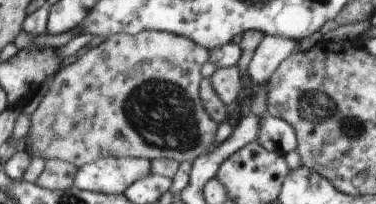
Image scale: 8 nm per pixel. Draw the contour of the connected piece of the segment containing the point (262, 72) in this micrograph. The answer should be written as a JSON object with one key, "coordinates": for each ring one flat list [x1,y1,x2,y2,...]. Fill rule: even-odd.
{"coordinates":[[265,35,261,44,257,46,255,54,247,68,251,82,261,85,277,70,285,58,298,51,299,41,273,35]]}

